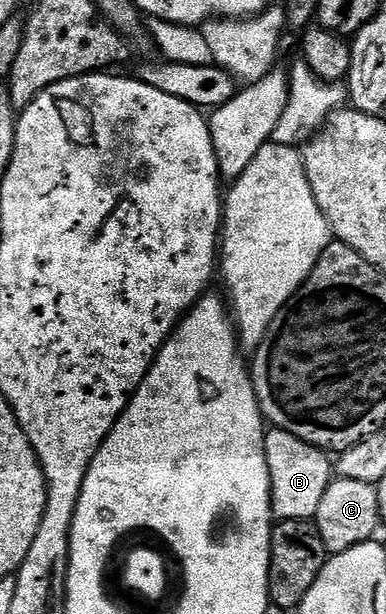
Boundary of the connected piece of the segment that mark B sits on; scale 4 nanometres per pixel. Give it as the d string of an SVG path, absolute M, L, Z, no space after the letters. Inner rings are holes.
M270 427L267 428L264 439L264 455L268 459L271 514L278 521L309 521L313 519L320 507L320 499L324 499L324 491L328 491L332 480L331 454L320 447L314 447L312 443L306 443L304 439L300 439L288 431Z

